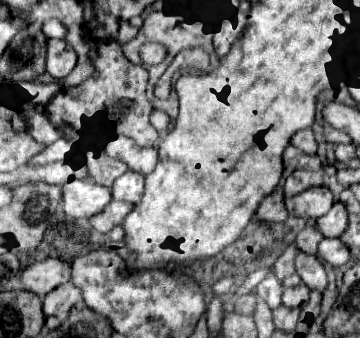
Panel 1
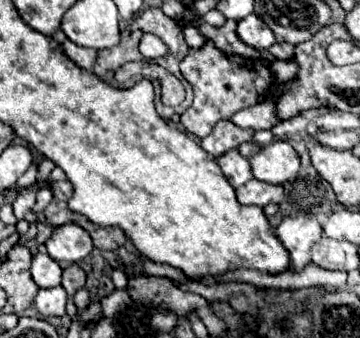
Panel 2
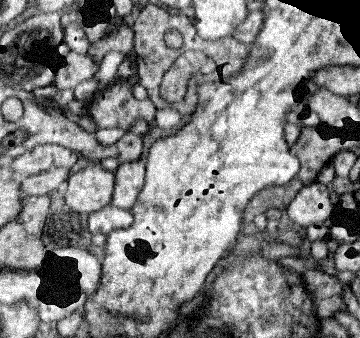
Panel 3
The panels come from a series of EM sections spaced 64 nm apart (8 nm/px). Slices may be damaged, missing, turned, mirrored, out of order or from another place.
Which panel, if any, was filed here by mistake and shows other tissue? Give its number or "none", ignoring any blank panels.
none

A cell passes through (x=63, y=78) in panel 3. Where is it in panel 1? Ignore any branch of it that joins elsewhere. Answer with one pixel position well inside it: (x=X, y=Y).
(x=61, y=60)

